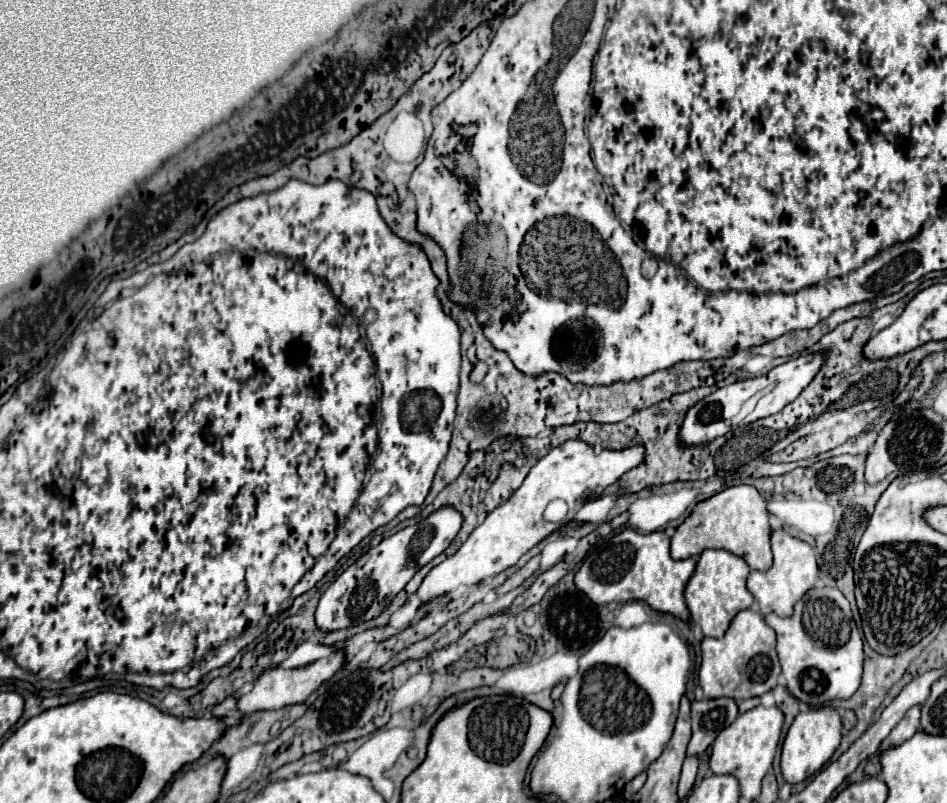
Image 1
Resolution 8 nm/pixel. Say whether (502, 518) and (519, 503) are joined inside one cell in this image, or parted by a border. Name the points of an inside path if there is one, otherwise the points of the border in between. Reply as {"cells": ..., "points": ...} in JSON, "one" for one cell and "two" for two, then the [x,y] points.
{"cells":"one","points":[[513,514]]}

